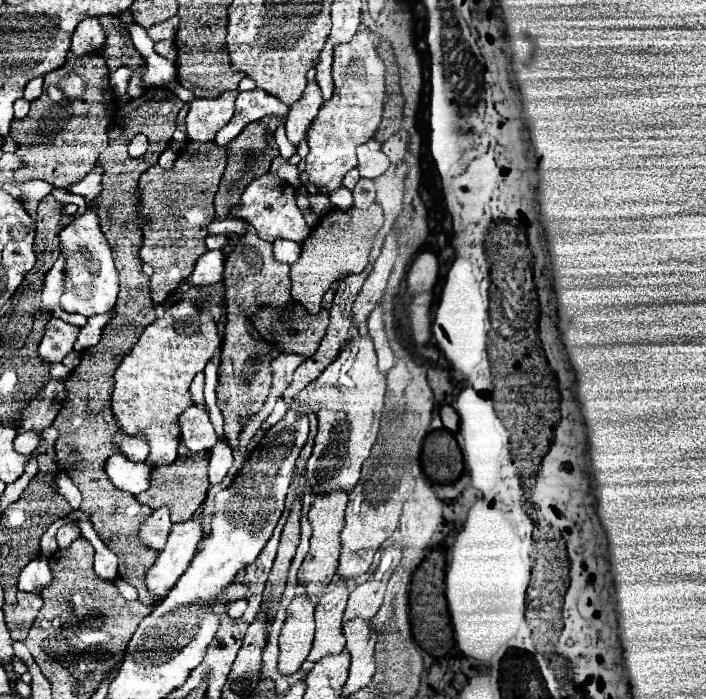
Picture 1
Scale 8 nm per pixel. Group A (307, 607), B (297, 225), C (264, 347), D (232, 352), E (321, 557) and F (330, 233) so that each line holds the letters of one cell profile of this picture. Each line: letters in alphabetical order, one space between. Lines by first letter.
A
B
C D
E
F

